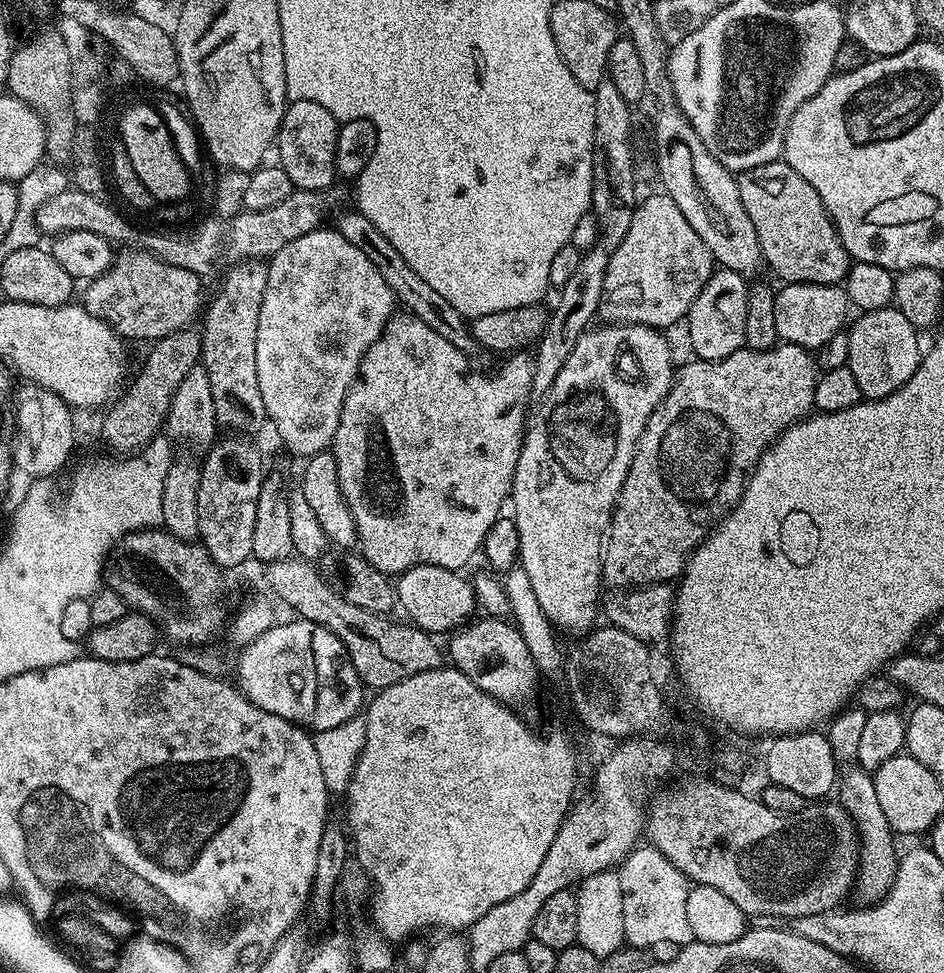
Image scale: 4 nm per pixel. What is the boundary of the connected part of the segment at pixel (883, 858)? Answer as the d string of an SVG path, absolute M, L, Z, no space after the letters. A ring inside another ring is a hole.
M848 766L848 768L839 773L838 776L838 796L839 803L843 804L844 809L852 816L853 822L856 824L856 830L860 838L860 867L858 869L858 883L854 889L855 895L861 896L865 905L876 903L877 900L883 900L888 895L888 889L892 887L894 878L896 877L896 865L898 863L898 851L896 852L896 844L894 833L888 827L886 822L886 814L882 814L882 806L878 802L878 794L874 791L874 782L872 781L873 773L859 766Z

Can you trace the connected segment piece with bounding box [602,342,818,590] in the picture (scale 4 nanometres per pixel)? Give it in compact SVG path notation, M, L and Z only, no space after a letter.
M785 342L777 343L770 350L745 346L721 360L692 358L681 372L679 369L672 389L650 414L626 482L622 482L606 533L603 583L625 590L675 581L683 573L692 551L740 501L760 455L784 429L813 411L817 375L817 357L807 348Z

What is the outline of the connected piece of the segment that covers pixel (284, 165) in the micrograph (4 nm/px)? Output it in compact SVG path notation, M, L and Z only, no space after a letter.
M294 100L285 107L274 152L280 155L278 167L286 170L293 189L323 193L337 179L334 154L339 129L334 114L326 106L318 106L318 102Z

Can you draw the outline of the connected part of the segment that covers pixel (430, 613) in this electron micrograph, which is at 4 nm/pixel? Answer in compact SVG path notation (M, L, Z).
M419 564L399 573L394 583L399 607L404 607L404 612L408 615L405 617L423 632L448 634L469 623L477 615L473 581L468 576L464 577L457 569L437 564Z

